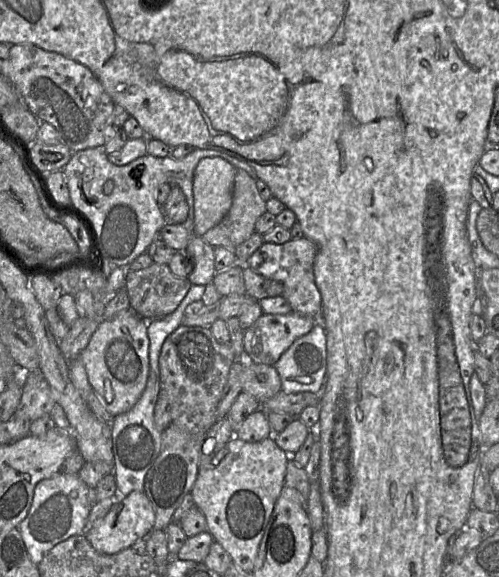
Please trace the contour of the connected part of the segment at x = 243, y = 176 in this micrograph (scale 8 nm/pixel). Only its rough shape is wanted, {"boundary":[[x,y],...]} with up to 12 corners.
{"boundary":[[236,168],[232,205],[201,238],[235,250],[266,212],[256,181]]}

